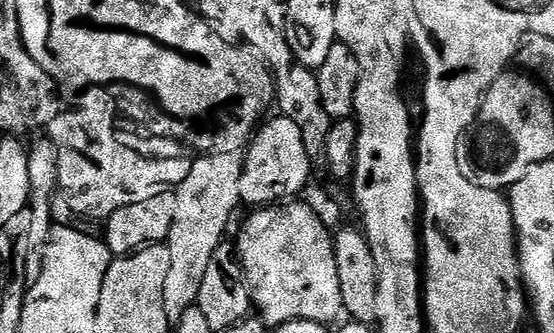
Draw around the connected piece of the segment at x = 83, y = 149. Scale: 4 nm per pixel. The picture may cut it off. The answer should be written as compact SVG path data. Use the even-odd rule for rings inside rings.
M112 131L92 134L92 138L84 138L84 142L72 142L72 138L64 142L64 134L60 134L60 139L54 143L59 189L68 193L68 206L74 213L106 220L130 204L142 204L167 193L170 174L182 178L190 174L184 162L146 160L131 145L123 146L118 138L117 131ZM62 146L64 150L60 149Z

